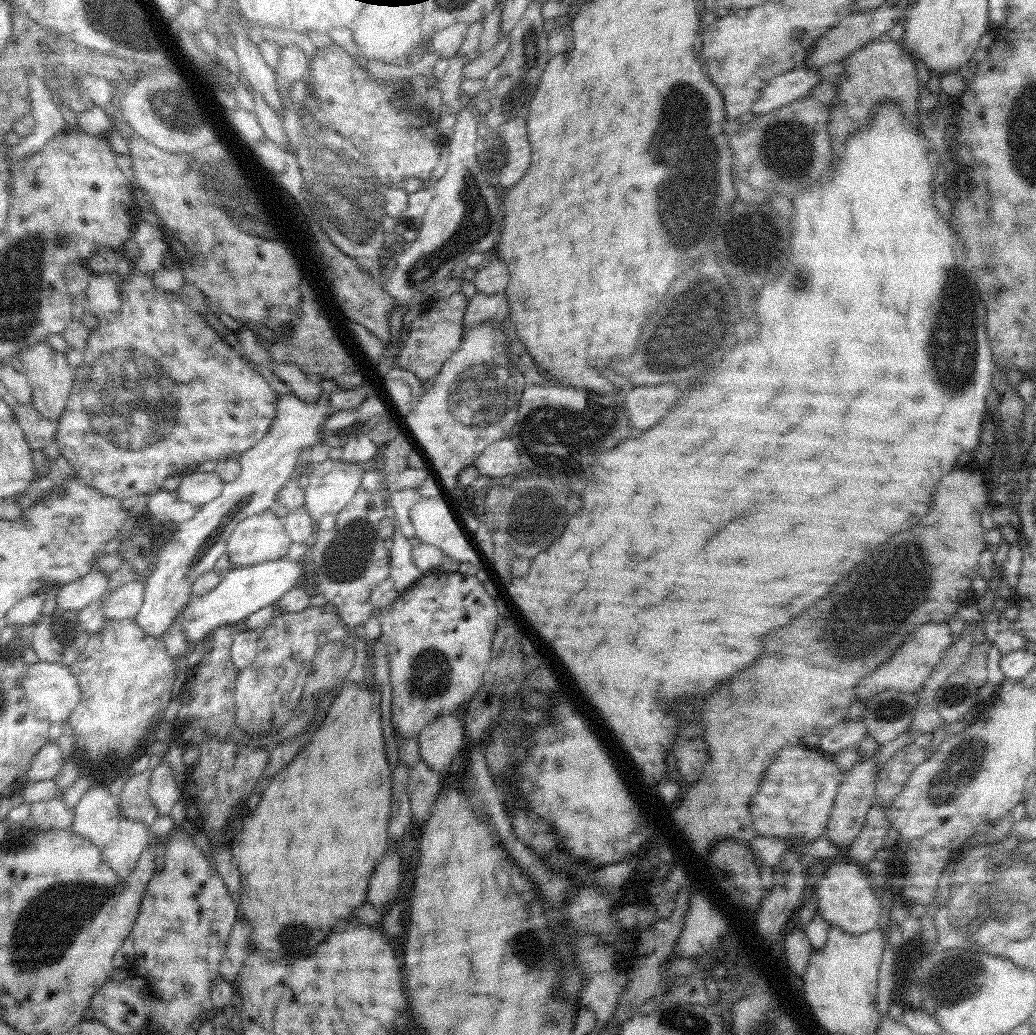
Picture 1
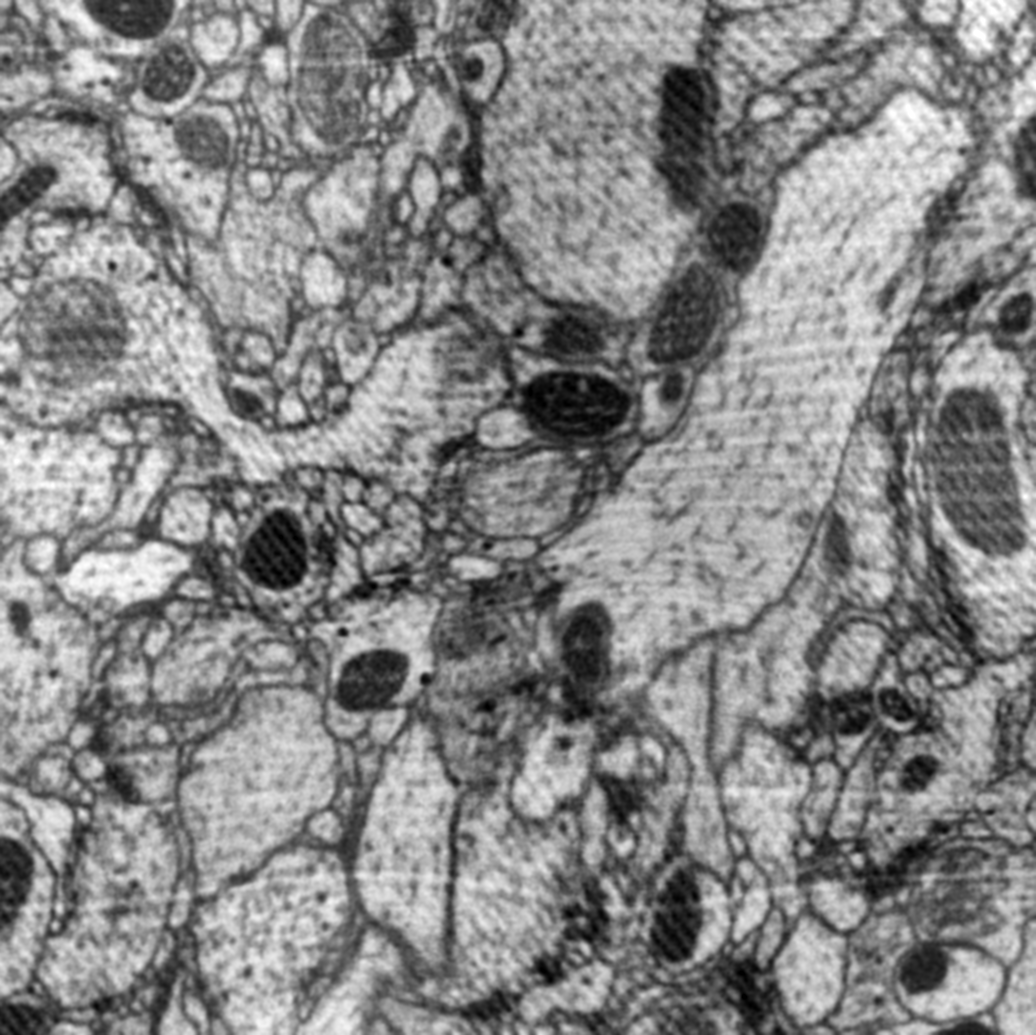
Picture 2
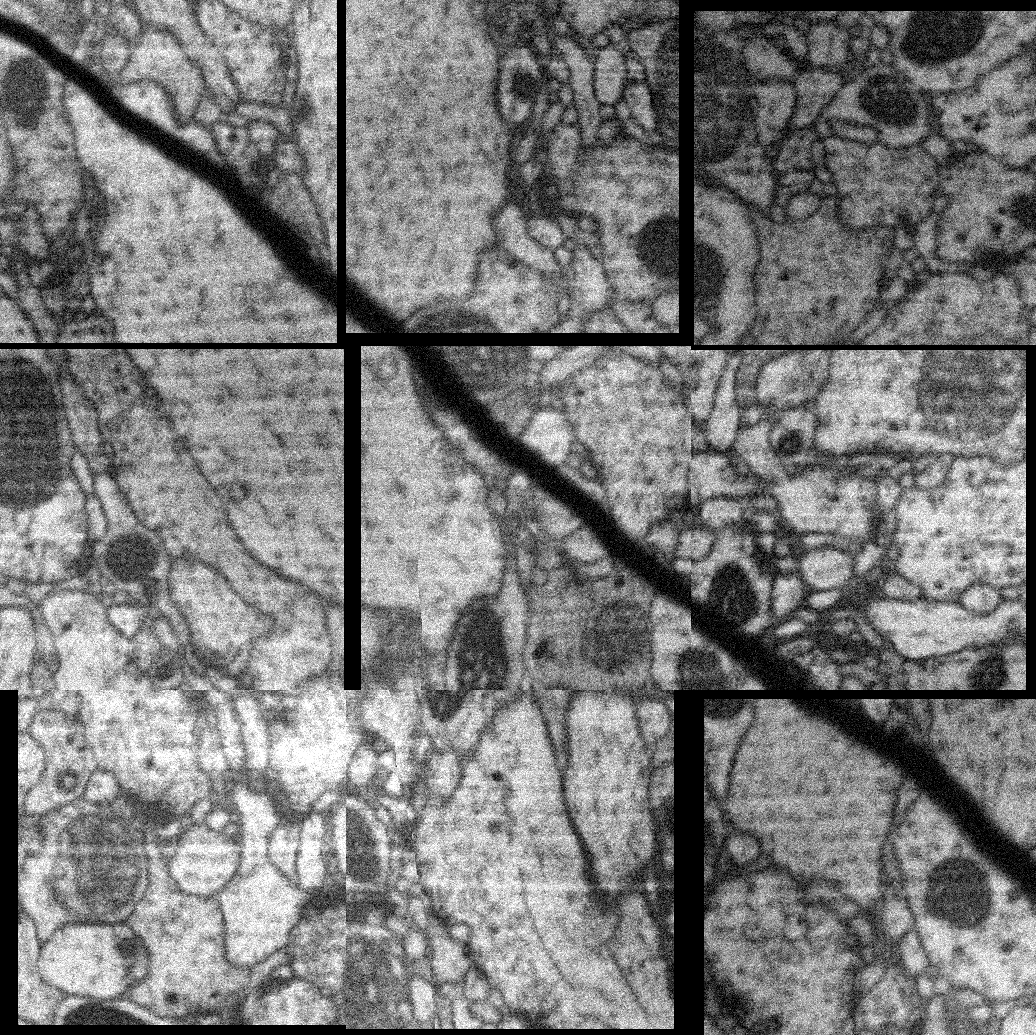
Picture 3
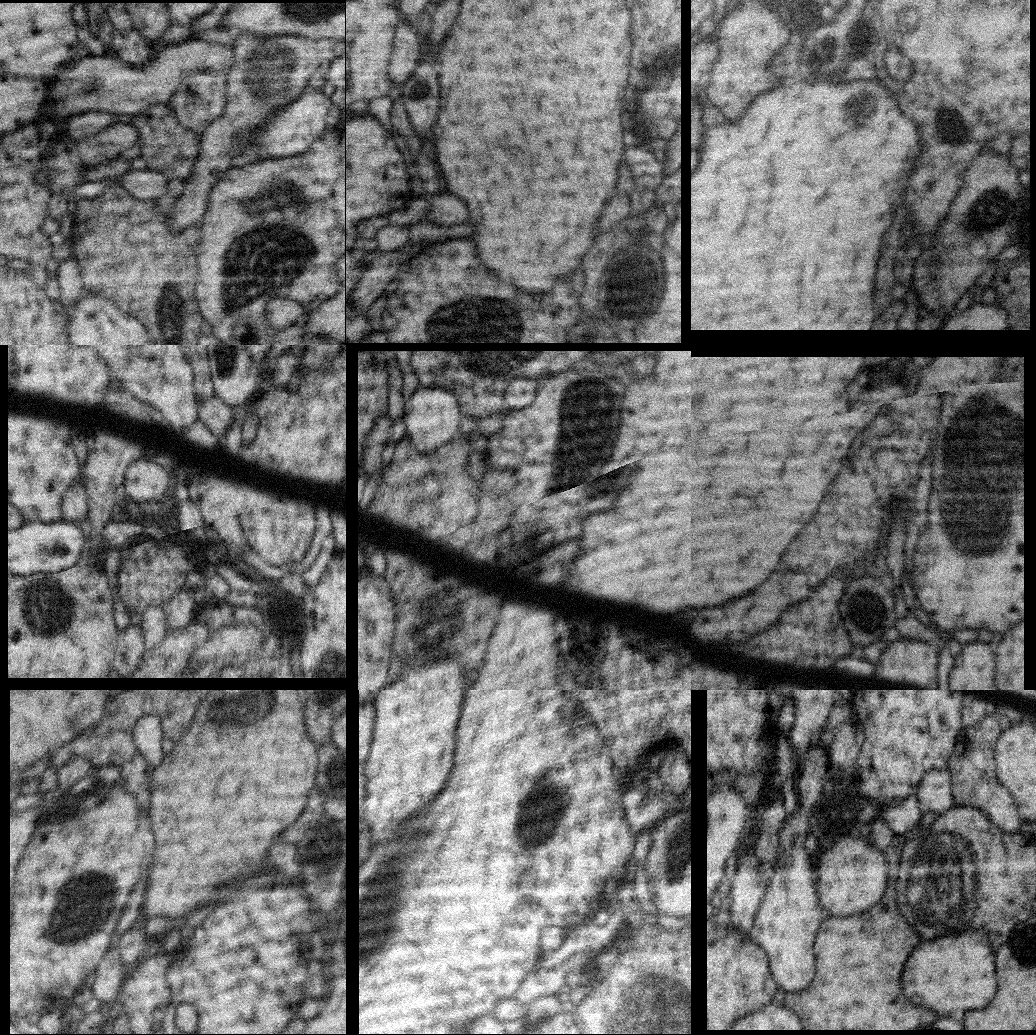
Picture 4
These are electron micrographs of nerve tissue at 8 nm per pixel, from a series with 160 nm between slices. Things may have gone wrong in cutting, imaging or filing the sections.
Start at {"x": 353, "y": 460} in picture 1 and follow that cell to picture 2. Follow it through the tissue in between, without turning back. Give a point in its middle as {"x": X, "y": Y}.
{"x": 292, "y": 411}

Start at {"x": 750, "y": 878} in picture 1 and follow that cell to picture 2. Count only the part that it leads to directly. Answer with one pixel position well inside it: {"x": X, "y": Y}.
{"x": 680, "y": 701}

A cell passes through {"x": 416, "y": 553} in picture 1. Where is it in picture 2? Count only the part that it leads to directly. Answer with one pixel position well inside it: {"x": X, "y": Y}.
{"x": 400, "y": 544}

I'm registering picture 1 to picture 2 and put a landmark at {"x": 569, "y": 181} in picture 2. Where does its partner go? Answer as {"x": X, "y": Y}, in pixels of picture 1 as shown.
{"x": 581, "y": 243}

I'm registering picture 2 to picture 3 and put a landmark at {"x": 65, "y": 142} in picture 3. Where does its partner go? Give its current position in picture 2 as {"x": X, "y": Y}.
{"x": 999, "y": 166}

